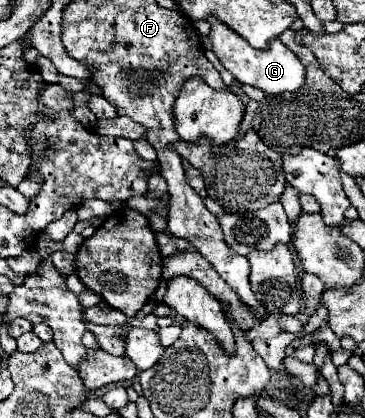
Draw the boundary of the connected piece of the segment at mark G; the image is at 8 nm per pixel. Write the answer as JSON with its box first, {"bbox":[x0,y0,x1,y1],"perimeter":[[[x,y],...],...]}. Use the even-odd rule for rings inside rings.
{"bbox":[205,16,305,94],"perimeter":[[[209,16],[205,18],[211,24],[211,44],[213,44],[213,52],[219,58],[219,62],[225,66],[225,70],[229,70],[233,74],[233,78],[241,84],[251,84],[259,90],[263,90],[265,94],[283,94],[283,92],[295,92],[303,86],[305,82],[305,66],[299,62],[299,58],[279,40],[271,40],[271,48],[265,50],[255,50],[251,48],[239,34],[235,34],[231,28],[227,28],[227,24],[219,22],[217,16]]]}

